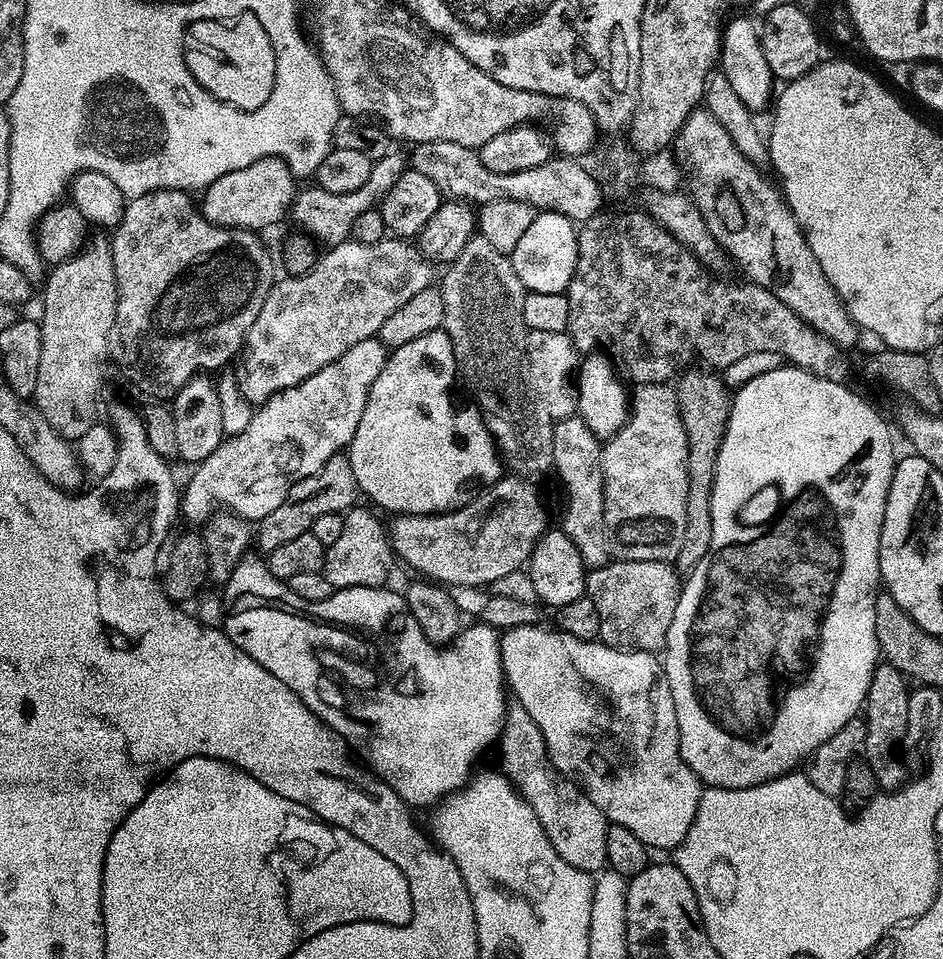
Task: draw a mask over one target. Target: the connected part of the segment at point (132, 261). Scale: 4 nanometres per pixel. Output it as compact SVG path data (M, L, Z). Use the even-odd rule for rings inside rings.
M173 188L147 192L141 196L133 195L125 203L122 222L110 236L116 275L116 313L114 326L108 335L108 355L111 363L116 363L124 371L124 376L130 383L137 384L146 395L152 396L148 398L155 398L160 402L171 401L180 388L186 386L186 382L193 380L197 374L212 374L212 371L215 373L241 355L250 326L254 326L254 318L258 318L258 310L262 310L262 302L266 302L268 291L274 283L272 256L264 249L263 242L256 237L259 235L246 228L224 228L221 224L210 223L200 211L197 201L192 199L189 193L179 192Z

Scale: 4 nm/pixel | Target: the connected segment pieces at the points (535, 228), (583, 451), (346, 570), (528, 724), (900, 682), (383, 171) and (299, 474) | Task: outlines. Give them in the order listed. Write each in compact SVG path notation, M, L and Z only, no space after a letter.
M553 212L537 213L529 229L521 237L511 254L512 265L527 291L536 293L560 293L567 291L576 273L577 227L573 219Z
M578 414L566 418L565 420L557 420L553 423L554 430L554 454L552 455L552 468L556 476L560 479L560 484L564 487L564 513L560 516L560 524L558 524L559 531L566 534L566 538L570 538L570 542L574 542L574 546L578 546L578 554L582 554L582 562L585 569L591 570L593 568L600 568L603 564L609 563L610 549L608 547L608 538L604 535L604 475L602 474L602 466L600 465L600 449L602 447L601 441L590 430L590 426L586 426L586 422Z
M353 506L347 510L342 535L324 553L323 573L332 583L333 589L358 586L379 588L389 583L388 575L392 572L392 560L394 561L392 542L385 529L384 532L380 529L380 520L375 516L377 513L371 507L368 508Z
M515 702L507 705L504 713L504 729L500 731L498 749L500 748L499 771L508 777L508 781L515 786L520 797L534 810L542 830L546 830L546 838L550 838L550 846L558 850L558 854L570 866L589 874L596 874L607 865L606 858L606 830L609 821L605 820L602 810L590 802L579 783L569 780L567 776L561 776L552 764L552 759L548 757L548 747L544 745L542 730L538 730L538 722L530 718L530 714L522 705Z
M887 662L877 663L862 709L862 719L866 726L862 759L870 766L870 770L874 770L877 789L884 792L897 792L910 779L909 769L898 755L906 734L909 691L909 681L895 666Z
M393 150L390 154L386 154L386 158L373 163L370 178L366 178L366 182L364 185L358 186L358 190L350 190L350 194L330 194L319 186L311 186L312 188L306 189L305 192L303 189L292 201L291 219L294 218L302 227L309 228L309 230L304 229L309 233L317 232L325 240L325 245L341 244L343 240L347 240L353 235L358 218L362 218L362 214L366 214L366 210L379 205L385 194L394 186L394 182L398 182L398 178L402 178L404 171L406 171L405 153L403 156L400 150Z
M379 337L363 339L317 374L304 379L298 386L279 391L264 404L259 405L242 433L223 439L210 456L197 463L193 469L194 474L181 493L181 517L202 524L219 508L225 508L249 522L257 522L268 516L282 504L294 484L314 475L329 458L347 447L361 421L369 390L384 369L387 357L388 349Z

